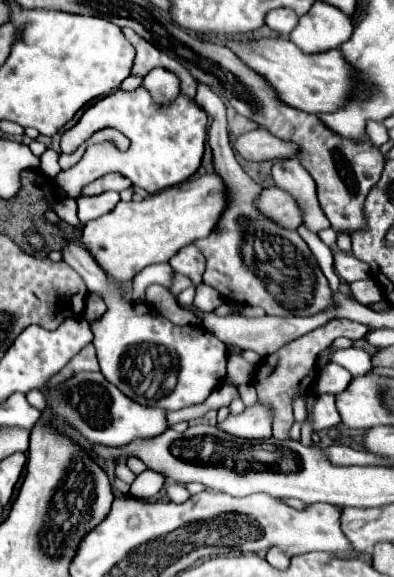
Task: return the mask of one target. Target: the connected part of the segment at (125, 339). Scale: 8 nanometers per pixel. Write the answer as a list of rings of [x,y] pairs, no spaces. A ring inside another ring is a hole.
[[[107,191],[95,197],[79,197],[79,227],[75,227],[75,237],[71,237],[61,249],[63,261],[83,277],[89,291],[101,293],[107,303],[107,313],[99,321],[91,323],[91,331],[95,335],[93,345],[97,349],[101,373],[127,397],[147,407],[177,411],[181,407],[203,403],[211,395],[211,391],[221,385],[221,379],[225,377],[227,345],[201,325],[179,327],[165,319],[161,313],[153,309],[143,309],[143,303],[125,301],[117,283],[105,277],[99,265],[91,259],[89,251],[77,239],[77,233],[81,233],[85,223],[109,213],[119,201],[121,197],[115,191]],[[167,377],[175,377],[175,385],[171,385],[171,379],[167,385]]]

